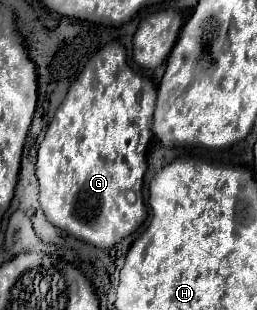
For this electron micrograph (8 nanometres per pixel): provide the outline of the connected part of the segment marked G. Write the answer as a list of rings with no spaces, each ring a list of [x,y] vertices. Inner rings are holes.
[[[119,43],[105,45],[87,61],[83,73],[71,83],[69,93],[49,123],[45,139],[37,151],[39,201],[47,219],[55,227],[95,247],[113,247],[143,225],[147,219],[147,209],[141,187],[147,169],[145,157],[151,143],[151,115],[155,109],[155,97],[155,83],[137,75],[127,65],[125,49]]]

